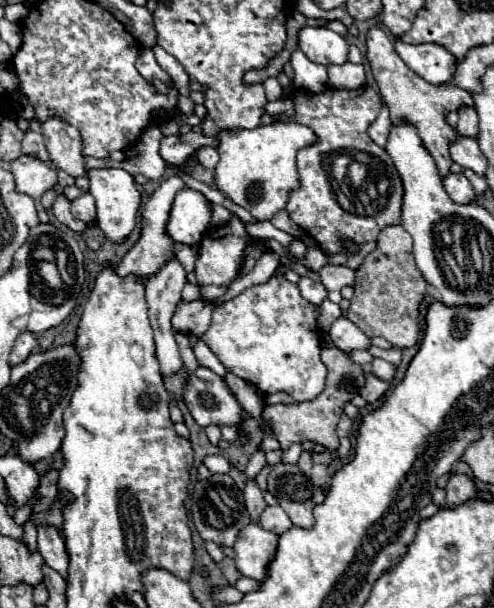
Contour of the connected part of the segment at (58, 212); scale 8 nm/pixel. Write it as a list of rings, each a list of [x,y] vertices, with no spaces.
[[[58,195],[56,203],[52,205],[52,213],[54,213],[54,217],[56,217],[60,223],[64,223],[66,227],[70,227],[70,229],[76,231],[76,233],[82,233],[82,231],[88,227],[84,221],[78,221],[76,217],[72,217],[72,213],[70,213],[70,201],[68,201],[64,195]]]

